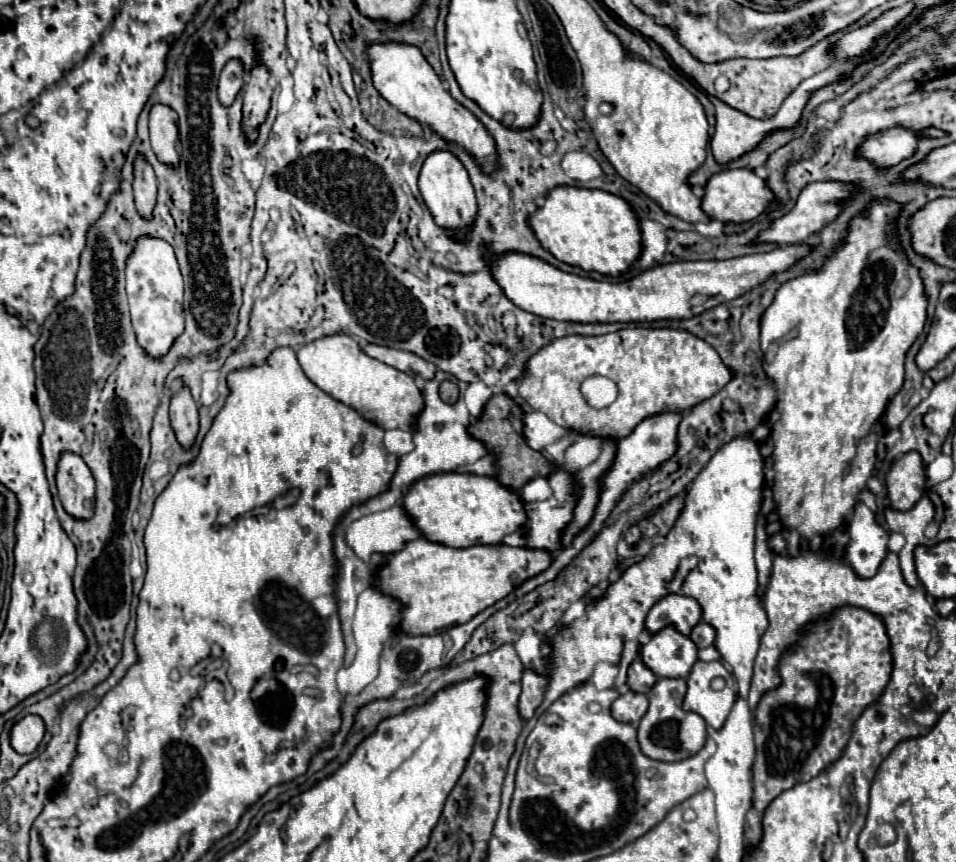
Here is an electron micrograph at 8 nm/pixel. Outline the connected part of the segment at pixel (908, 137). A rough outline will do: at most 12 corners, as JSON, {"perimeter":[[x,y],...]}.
{"perimeter":[[894,127],[872,139],[860,155],[890,167],[916,151],[914,131]]}

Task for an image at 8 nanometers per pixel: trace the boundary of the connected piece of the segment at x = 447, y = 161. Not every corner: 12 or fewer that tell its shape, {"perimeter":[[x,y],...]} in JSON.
{"perimeter":[[448,151],[422,165],[434,223],[464,241],[476,221],[472,183]]}

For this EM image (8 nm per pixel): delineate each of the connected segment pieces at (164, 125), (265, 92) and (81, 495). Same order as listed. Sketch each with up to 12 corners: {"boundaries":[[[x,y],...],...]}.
{"boundaries":[[[166,105],[150,111],[150,141],[160,163],[178,169],[176,113]],[[268,69],[250,71],[244,87],[242,135],[252,143],[266,121]],[[62,455],[56,485],[68,515],[94,515],[94,479],[80,455]]]}

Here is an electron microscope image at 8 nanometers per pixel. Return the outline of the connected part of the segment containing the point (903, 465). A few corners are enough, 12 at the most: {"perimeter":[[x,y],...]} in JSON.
{"perimeter":[[916,451],[902,455],[886,477],[894,509],[912,509],[926,491]]}

